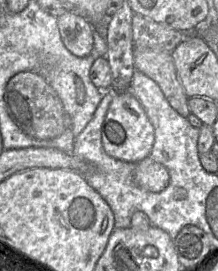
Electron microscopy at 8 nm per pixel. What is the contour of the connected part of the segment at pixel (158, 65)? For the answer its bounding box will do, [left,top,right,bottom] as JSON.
[134,48,191,118]

